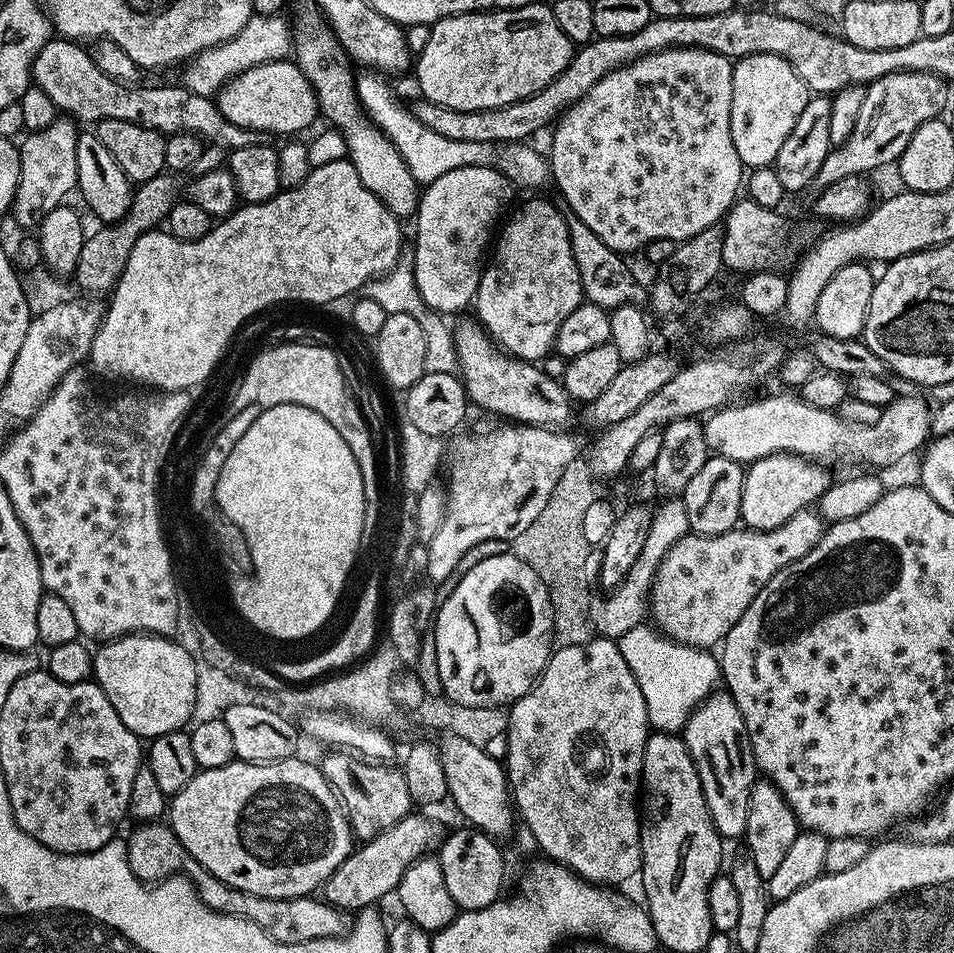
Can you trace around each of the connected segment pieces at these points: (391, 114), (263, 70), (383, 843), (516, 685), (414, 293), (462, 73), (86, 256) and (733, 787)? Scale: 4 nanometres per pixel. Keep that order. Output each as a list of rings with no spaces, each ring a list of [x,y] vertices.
[[[368,72],[359,75],[356,80],[356,90],[362,107],[369,113],[372,121],[384,130],[390,129],[396,121],[406,119],[406,134],[391,135],[391,140],[397,146],[410,174],[419,185],[427,186],[437,181],[443,174],[450,170],[476,167],[493,168],[503,173],[505,177],[510,175],[510,146],[506,146],[506,140],[500,141],[466,141],[457,137],[446,138],[439,130],[425,127],[415,117],[398,106],[392,98],[392,92],[388,86],[389,81],[380,74]]]
[[[288,58],[256,65],[231,77],[218,92],[218,107],[225,119],[236,124],[240,130],[246,130],[246,128],[253,128],[256,132],[298,130],[318,120],[316,96],[312,92],[311,84],[303,76],[298,64]]]
[[[409,814],[394,826],[377,831],[369,844],[355,849],[348,860],[322,885],[322,896],[333,908],[359,910],[375,905],[387,892],[395,893],[409,867],[425,859],[442,840],[442,831],[432,820]]]
[[[488,556],[476,564],[448,597],[439,601],[434,613],[437,640],[438,675],[443,695],[453,705],[468,708],[501,708],[521,700],[540,678],[545,663],[554,651],[552,603],[542,578],[521,564],[517,556]]]
[[[404,254],[387,269],[379,278],[372,278],[364,285],[363,295],[369,300],[378,302],[382,310],[387,312],[397,312],[398,314],[410,314],[422,326],[422,334],[426,334],[426,366],[425,372],[450,372],[455,373],[458,365],[456,362],[456,351],[452,342],[452,331],[449,324],[444,320],[441,313],[433,312],[425,304],[422,294],[416,285],[416,274],[414,271],[414,260],[411,255]]]
[[[526,2],[521,8],[485,10],[482,12],[466,12],[458,16],[442,16],[435,24],[431,25],[429,32],[432,33],[429,34],[428,41],[424,44],[424,49],[418,52],[418,59],[414,64],[416,80],[420,83],[419,95],[432,103],[438,103],[443,107],[449,107],[450,110],[456,111],[486,111],[491,104],[503,104],[504,101],[510,102],[512,100],[518,103],[520,100],[533,97],[567,70],[568,66],[572,63],[574,55],[572,40],[566,38],[566,34],[562,34],[562,26],[558,26],[558,22],[554,22],[554,14],[547,3],[532,4],[532,2]]]
[[[161,174],[150,180],[146,186],[146,190],[151,196],[133,197],[133,206],[129,216],[119,226],[100,226],[96,233],[89,235],[81,246],[81,253],[76,259],[74,269],[74,277],[82,287],[88,291],[98,292],[104,291],[105,294],[115,289],[117,280],[124,273],[126,262],[130,258],[130,250],[134,246],[134,242],[138,242],[138,238],[144,232],[153,231],[159,222],[167,221],[168,212],[171,210],[174,200],[170,198],[174,190],[175,177],[170,174]]]
[[[716,690],[705,696],[685,720],[682,739],[698,770],[706,806],[717,832],[724,838],[743,837],[748,829],[748,810],[758,769],[748,731],[732,695],[727,690]]]

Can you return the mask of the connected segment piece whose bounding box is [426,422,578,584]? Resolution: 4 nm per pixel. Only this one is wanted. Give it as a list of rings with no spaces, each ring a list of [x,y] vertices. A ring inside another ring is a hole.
[[[504,422],[501,428],[492,428],[489,432],[467,432],[460,434],[460,444],[456,444],[456,468],[451,468],[446,477],[448,490],[444,502],[444,517],[440,529],[432,541],[426,544],[428,562],[426,571],[434,583],[440,584],[460,564],[464,553],[484,544],[487,540],[510,542],[550,502],[554,486],[562,478],[566,466],[576,464],[576,440],[568,432],[556,432],[555,427],[521,422]]]

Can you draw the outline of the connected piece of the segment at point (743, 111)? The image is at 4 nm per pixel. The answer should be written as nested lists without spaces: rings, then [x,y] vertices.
[[[754,54],[739,57],[733,63],[730,134],[734,138],[734,150],[745,169],[775,165],[778,150],[782,150],[786,134],[794,130],[794,122],[798,122],[798,114],[802,114],[808,99],[809,89],[780,56]]]

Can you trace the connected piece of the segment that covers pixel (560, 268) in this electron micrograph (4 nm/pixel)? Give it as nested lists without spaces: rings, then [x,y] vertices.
[[[528,200],[513,214],[512,221],[506,224],[499,229],[494,244],[496,257],[492,265],[490,260],[483,269],[480,285],[476,287],[475,315],[479,323],[484,325],[485,332],[503,351],[520,360],[540,362],[547,350],[549,352],[553,347],[558,326],[570,314],[574,314],[574,310],[585,299],[583,286],[580,284],[578,266],[574,262],[567,224],[555,203],[552,205],[548,200]]]

